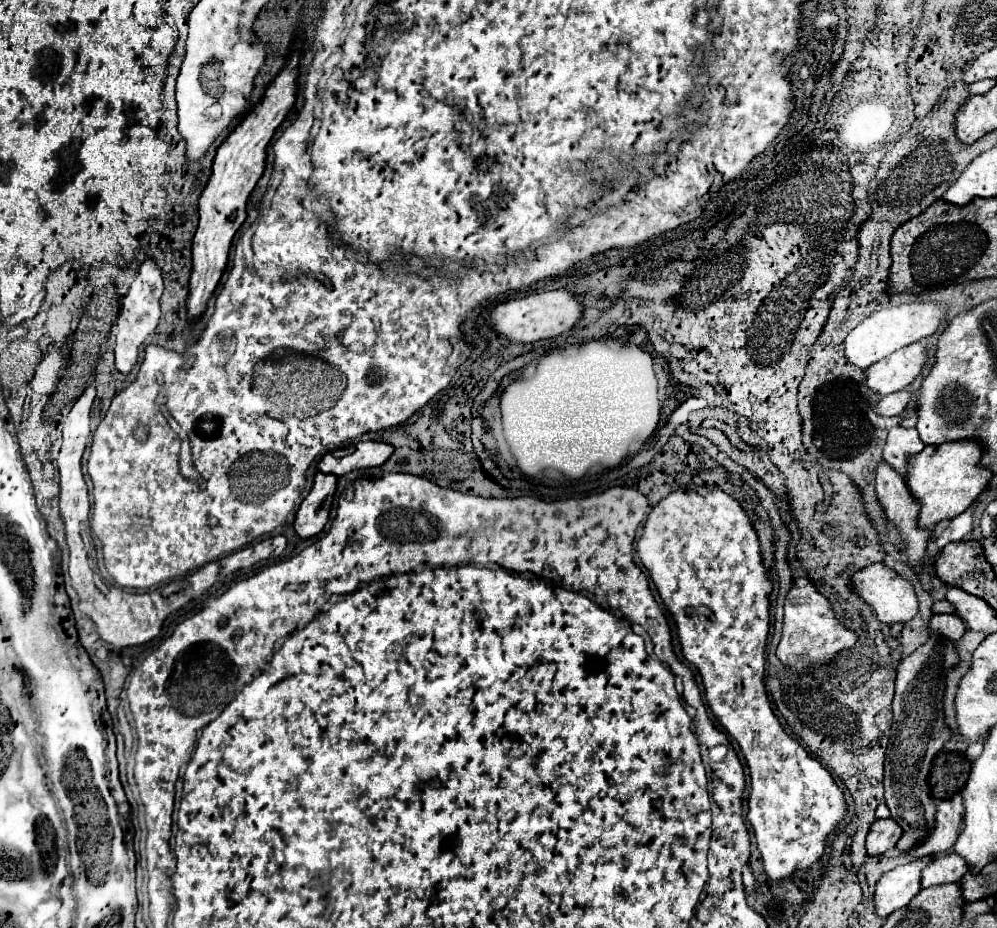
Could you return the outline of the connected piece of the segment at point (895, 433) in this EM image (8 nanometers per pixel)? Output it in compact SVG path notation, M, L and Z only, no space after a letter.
M893 427L887 435L887 445L883 451L885 461L899 471L899 475L907 475L907 459L911 455L917 455L923 451L923 443L919 439L919 433L915 429L905 429L905 427Z

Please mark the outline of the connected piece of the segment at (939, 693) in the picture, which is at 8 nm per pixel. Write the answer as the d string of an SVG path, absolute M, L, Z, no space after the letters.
M931 635L925 645L921 645L917 651L913 651L909 657L905 657L897 667L897 687L895 687L895 699L893 699L893 727L891 737L887 745L887 757L885 757L885 803L891 811L891 819L895 819L903 835L897 841L897 853L907 853L911 847L917 847L917 843L923 843L927 835L931 835L935 827L935 803L931 797L931 785L929 785L929 773L931 763L937 757L937 753L943 749L943 745L953 737L953 731L945 723L945 711L943 711L943 697L945 697L945 675L959 663L957 649L951 639L943 639L943 635Z

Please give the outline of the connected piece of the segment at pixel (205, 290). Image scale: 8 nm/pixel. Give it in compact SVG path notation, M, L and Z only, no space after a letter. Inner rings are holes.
M299 45L293 47L293 55L287 67L269 85L263 101L243 119L243 123L217 149L213 161L213 175L199 199L199 227L193 237L193 273L191 273L189 299L187 299L189 317L199 317L205 311L205 305L225 271L233 235L245 221L245 203L263 175L265 149L275 129L279 127L279 123L285 119L287 111L295 103L295 77L297 77L297 63L299 63L297 51ZM231 215L235 215L235 219L231 219Z

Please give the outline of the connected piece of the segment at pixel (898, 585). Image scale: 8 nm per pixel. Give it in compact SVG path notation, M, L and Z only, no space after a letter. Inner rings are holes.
M873 563L873 565L857 571L853 575L853 583L855 583L855 591L875 609L877 619L883 623L889 623L889 625L905 623L905 621L911 621L919 611L919 599L917 599L917 593L915 593L915 587L911 585L911 581L897 575L885 563Z

